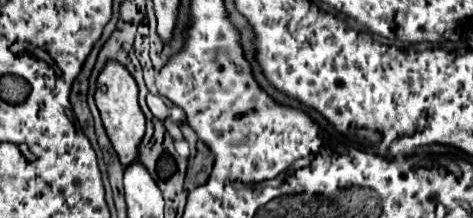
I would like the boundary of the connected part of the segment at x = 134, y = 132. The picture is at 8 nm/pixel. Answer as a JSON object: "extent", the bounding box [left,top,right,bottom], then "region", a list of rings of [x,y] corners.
{"extent":[94,61,146,167],"region":[[[108,61],[108,65],[102,69],[102,73],[98,77],[98,87],[96,87],[94,99],[96,99],[98,111],[102,115],[108,139],[110,139],[114,151],[118,153],[122,167],[128,167],[138,157],[138,147],[140,147],[140,139],[144,137],[144,125],[146,125],[144,113],[138,105],[138,85],[136,85],[134,77],[120,63]]]}

